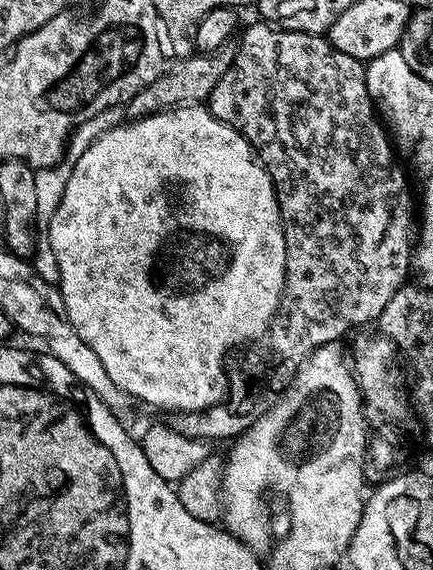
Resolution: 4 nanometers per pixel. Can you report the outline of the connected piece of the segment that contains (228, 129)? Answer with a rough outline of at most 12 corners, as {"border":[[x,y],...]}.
{"border":[[203,103],[105,131],[45,239],[136,402],[199,413],[287,283]]}

